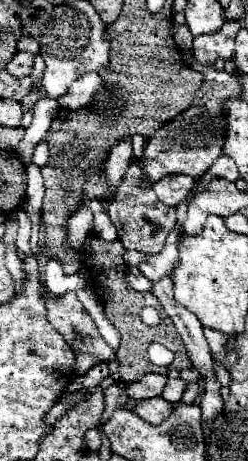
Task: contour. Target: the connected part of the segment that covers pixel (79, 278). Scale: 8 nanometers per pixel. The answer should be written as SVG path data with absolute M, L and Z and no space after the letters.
M47 259L45 271L43 271L43 281L47 291L53 297L61 297L69 291L77 291L77 289L85 289L87 287L87 277L83 273L77 275L65 275L61 269L61 263L57 259Z

